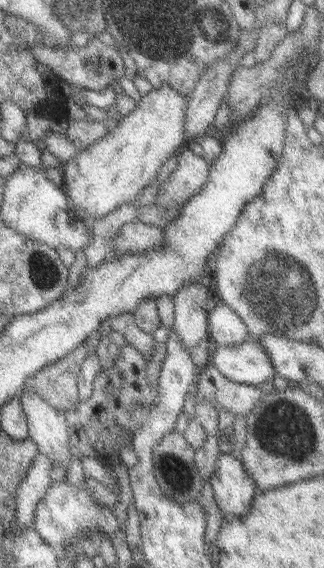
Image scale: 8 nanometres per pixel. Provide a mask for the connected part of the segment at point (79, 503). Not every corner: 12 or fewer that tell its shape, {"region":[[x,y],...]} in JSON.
{"region":[[85,479],[53,481],[33,529],[58,552],[83,537],[111,539],[115,507],[99,506]]}

